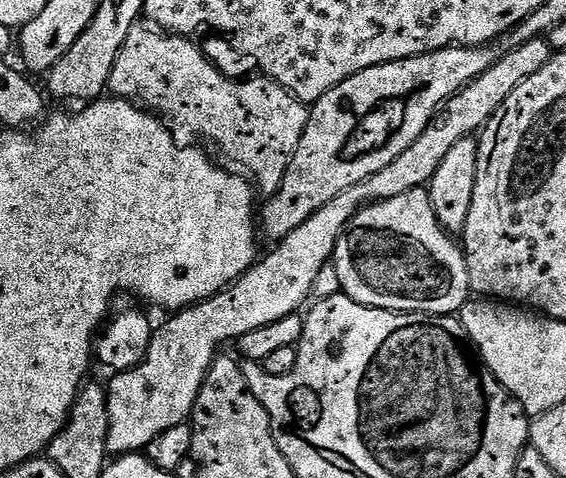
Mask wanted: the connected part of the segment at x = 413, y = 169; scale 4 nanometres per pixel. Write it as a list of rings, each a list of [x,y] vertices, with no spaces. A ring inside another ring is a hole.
[[[545,37],[532,39],[515,49],[504,52],[495,61],[495,65],[491,65],[491,69],[487,69],[487,73],[475,77],[475,81],[471,81],[462,91],[455,93],[455,97],[451,97],[445,102],[440,111],[433,116],[427,129],[423,129],[423,133],[419,133],[415,145],[411,145],[411,149],[407,149],[407,153],[399,153],[399,157],[395,157],[395,161],[391,161],[391,165],[379,169],[379,173],[367,177],[367,181],[359,181],[359,185],[355,185],[351,189],[339,193],[331,201],[327,201],[327,205],[323,205],[323,209],[319,209],[314,215],[307,217],[307,221],[303,225],[299,225],[299,229],[287,233],[287,237],[279,240],[274,246],[277,248],[266,259],[264,256],[260,261],[254,263],[230,287],[224,287],[219,294],[214,295],[211,299],[205,299],[201,303],[196,303],[194,307],[187,307],[170,314],[169,320],[161,328],[158,326],[154,330],[150,348],[147,349],[142,363],[137,367],[130,368],[129,371],[116,372],[112,376],[114,379],[107,383],[109,392],[107,449],[109,455],[116,457],[144,452],[145,447],[151,445],[151,441],[155,441],[155,437],[159,437],[159,433],[163,433],[163,429],[175,429],[175,425],[186,422],[193,414],[193,406],[199,397],[199,389],[203,389],[203,381],[207,377],[211,365],[224,348],[221,346],[231,342],[232,339],[233,342],[239,341],[247,333],[252,333],[254,329],[263,329],[263,325],[271,325],[271,321],[279,321],[288,315],[298,314],[302,310],[300,307],[308,301],[309,295],[311,299],[314,294],[319,273],[324,267],[330,266],[333,250],[337,247],[339,237],[356,217],[357,212],[361,208],[369,206],[370,203],[378,203],[380,199],[399,197],[416,187],[425,187],[431,181],[431,177],[435,177],[435,169],[439,169],[439,165],[443,165],[443,157],[447,157],[447,152],[455,145],[459,145],[459,141],[476,136],[499,109],[499,105],[503,105],[503,101],[507,101],[507,97],[511,97],[511,93],[515,93],[515,89],[519,85],[523,85],[523,81],[527,81],[527,77],[539,73],[539,69],[543,69],[543,65],[547,65],[550,54],[549,40]]]

